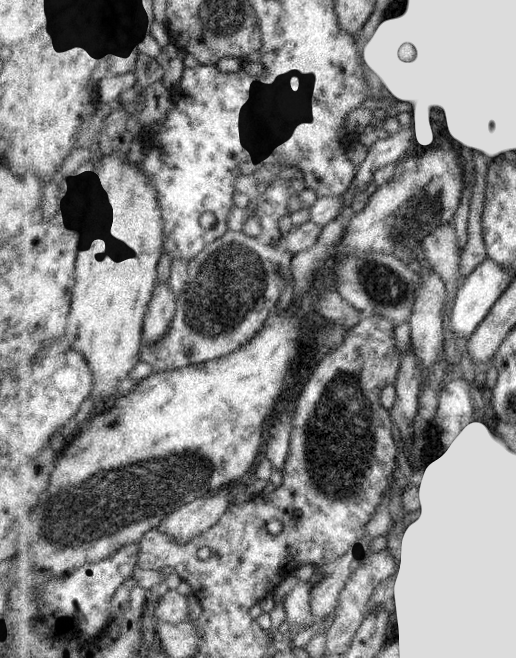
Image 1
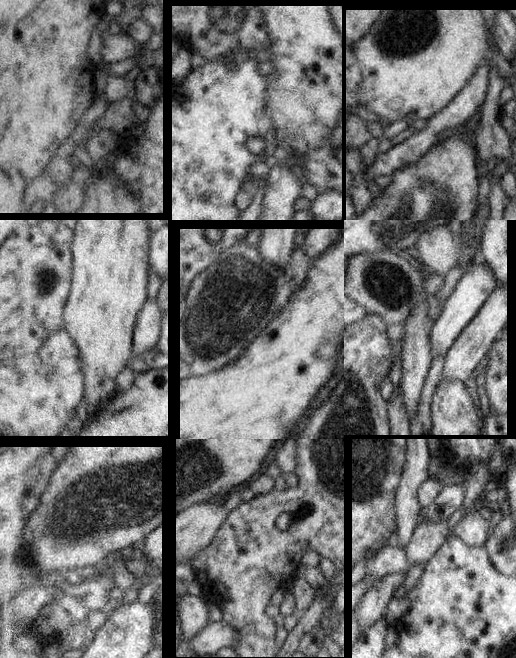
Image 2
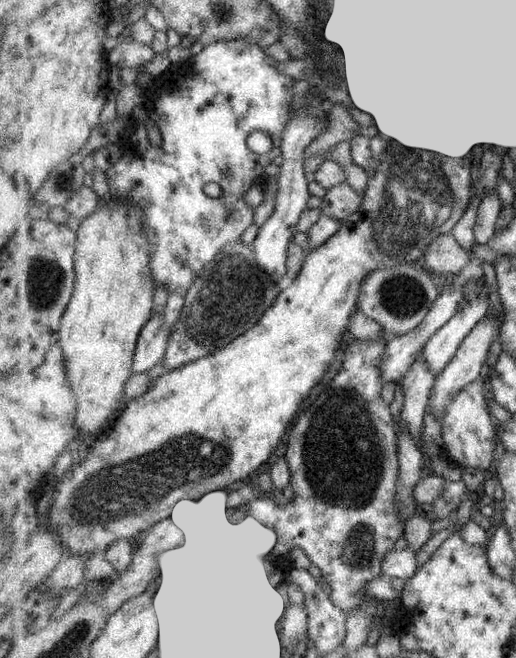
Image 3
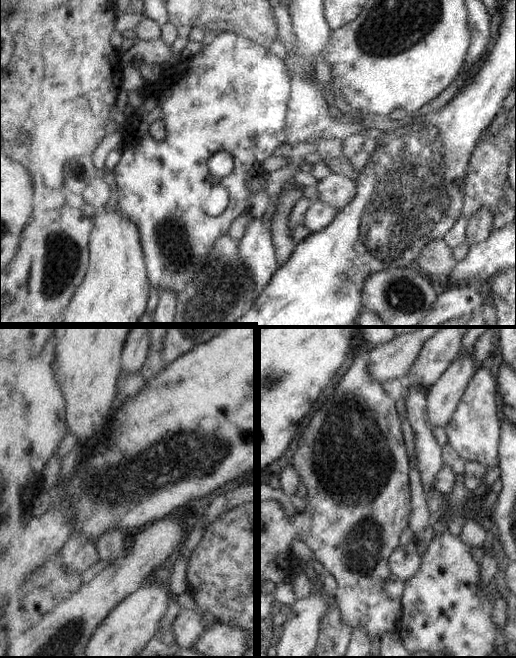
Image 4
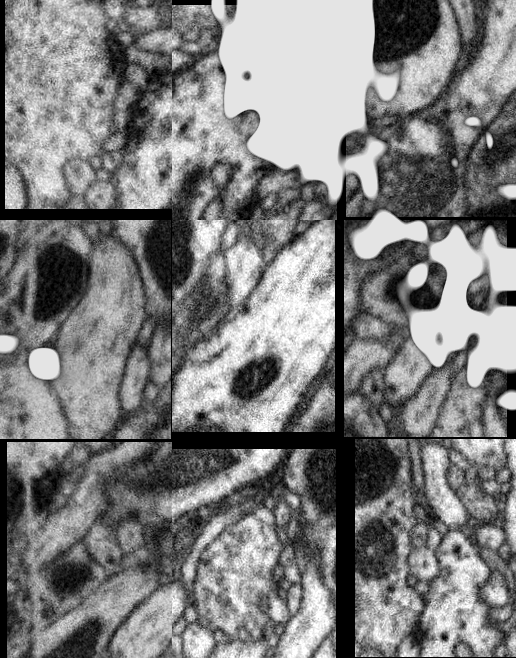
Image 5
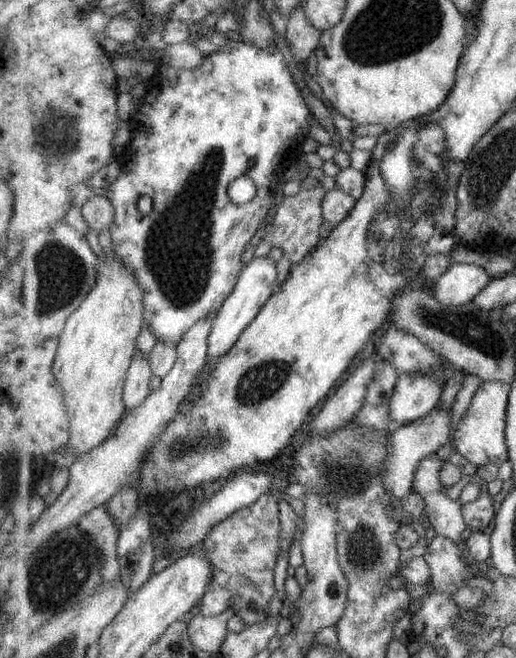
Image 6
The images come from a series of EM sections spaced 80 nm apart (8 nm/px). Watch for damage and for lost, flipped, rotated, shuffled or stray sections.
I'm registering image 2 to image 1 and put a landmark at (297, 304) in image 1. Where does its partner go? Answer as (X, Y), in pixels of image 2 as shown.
(309, 311)

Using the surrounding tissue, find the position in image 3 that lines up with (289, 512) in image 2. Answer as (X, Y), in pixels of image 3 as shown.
(281, 519)

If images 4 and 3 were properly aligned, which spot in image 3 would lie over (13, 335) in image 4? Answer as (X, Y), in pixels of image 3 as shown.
(13, 347)

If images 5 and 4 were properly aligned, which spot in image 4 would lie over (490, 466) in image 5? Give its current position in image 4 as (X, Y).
(483, 463)

